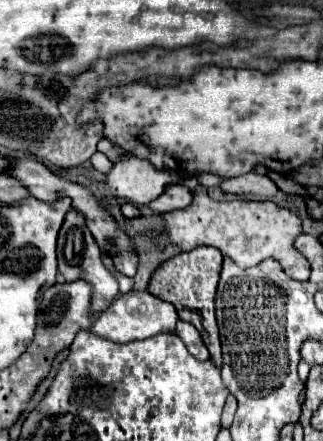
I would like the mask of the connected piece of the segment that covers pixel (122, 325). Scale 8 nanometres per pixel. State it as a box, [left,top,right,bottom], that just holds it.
[90,292,178,344]

